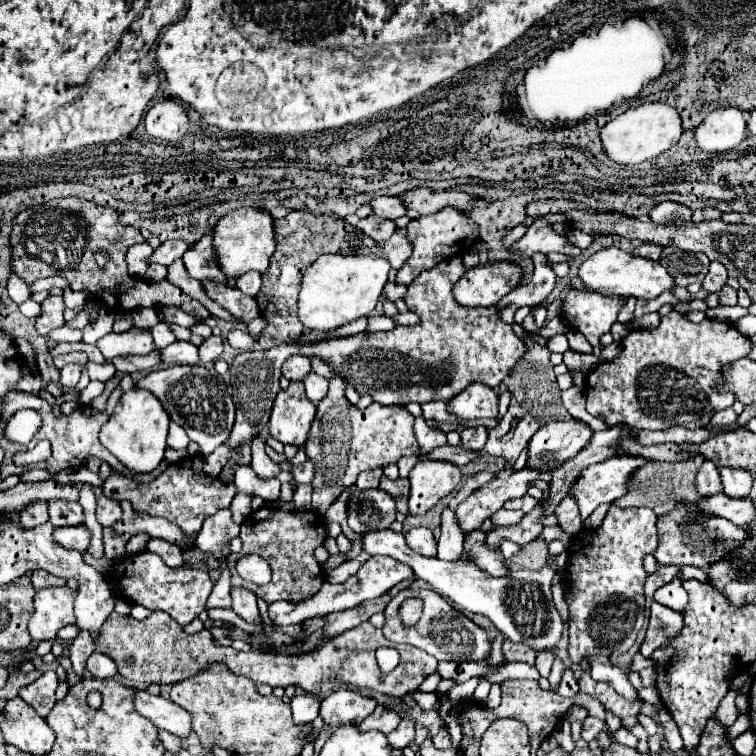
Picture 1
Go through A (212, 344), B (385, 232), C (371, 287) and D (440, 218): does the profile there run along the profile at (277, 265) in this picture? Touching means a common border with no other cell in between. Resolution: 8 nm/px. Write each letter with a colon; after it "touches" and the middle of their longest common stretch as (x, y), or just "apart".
A: apart
B: touches (371, 237)
C: touches (315, 260)
D: touches (411, 247)

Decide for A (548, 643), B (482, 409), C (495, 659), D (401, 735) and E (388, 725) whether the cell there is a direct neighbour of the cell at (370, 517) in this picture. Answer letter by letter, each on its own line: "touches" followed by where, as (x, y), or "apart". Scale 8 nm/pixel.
A: touches (375, 530)
B: apart
C: apart
D: apart
E: apart

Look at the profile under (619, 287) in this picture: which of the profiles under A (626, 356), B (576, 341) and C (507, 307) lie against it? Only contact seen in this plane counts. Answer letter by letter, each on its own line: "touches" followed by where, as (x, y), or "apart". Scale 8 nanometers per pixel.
A: apart
B: apart
C: apart

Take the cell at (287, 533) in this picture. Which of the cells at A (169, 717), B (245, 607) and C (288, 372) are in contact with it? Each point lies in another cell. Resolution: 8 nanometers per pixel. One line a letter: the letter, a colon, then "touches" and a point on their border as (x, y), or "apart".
A: apart
B: touches (246, 588)
C: apart

